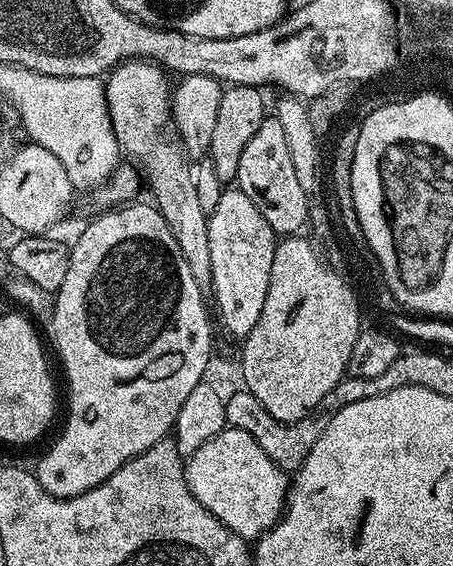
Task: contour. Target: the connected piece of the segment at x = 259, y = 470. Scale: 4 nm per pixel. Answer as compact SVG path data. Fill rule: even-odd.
M228 427L221 435L213 435L209 443L186 458L185 472L187 486L197 503L248 543L268 533L283 516L289 488L288 470L277 467L249 431Z

